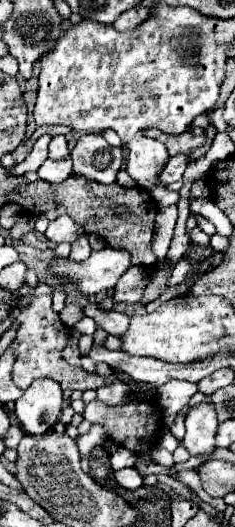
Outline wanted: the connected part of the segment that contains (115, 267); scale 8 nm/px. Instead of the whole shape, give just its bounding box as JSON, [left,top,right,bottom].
[53,247,131,295]

